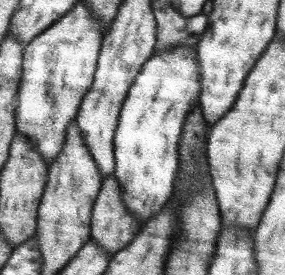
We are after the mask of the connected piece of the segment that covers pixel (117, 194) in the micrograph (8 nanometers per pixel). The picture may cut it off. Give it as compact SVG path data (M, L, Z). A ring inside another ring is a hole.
M115 174L105 178L93 208L90 238L111 256L125 249L143 225L125 205L124 199L125 191Z

